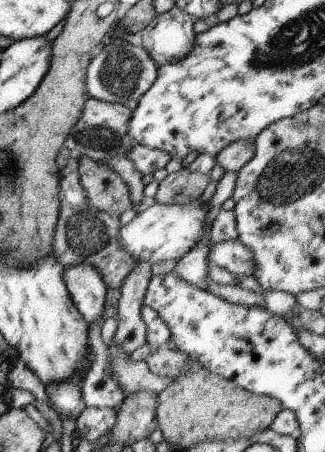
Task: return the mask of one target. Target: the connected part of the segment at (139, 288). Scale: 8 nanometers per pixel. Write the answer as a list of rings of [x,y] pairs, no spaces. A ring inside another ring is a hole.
[[[145,261],[134,263],[133,269],[121,283],[121,297],[117,303],[117,329],[112,341],[123,351],[131,354],[145,344],[145,323],[140,317],[140,308],[150,281],[151,266]]]

